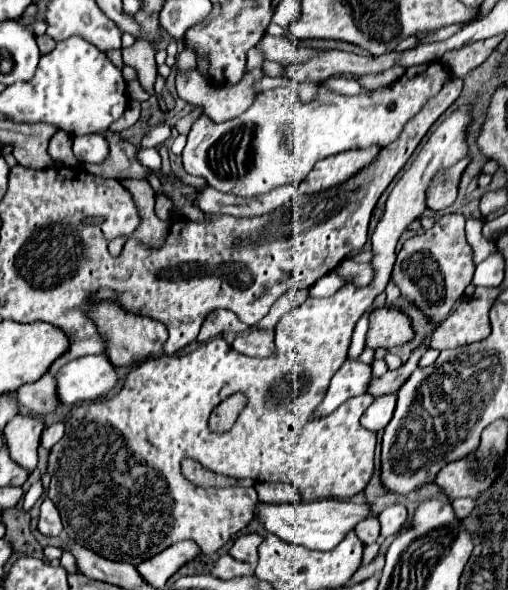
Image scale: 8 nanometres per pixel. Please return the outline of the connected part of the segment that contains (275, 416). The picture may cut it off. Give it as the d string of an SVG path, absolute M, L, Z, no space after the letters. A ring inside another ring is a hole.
M462 105L450 117L446 117L430 135L402 179L394 185L386 201L386 213L372 235L372 265L376 277L368 287L356 287L350 283L332 297L308 297L298 309L292 309L282 317L282 321L278 321L274 339L276 351L266 359L254 359L236 353L222 337L214 337L186 355L162 355L156 359L148 357L128 371L120 393L116 393L114 397L72 407L72 411L64 419L66 433L60 443L50 449L46 469L46 473L50 475L48 499L54 501L54 505L60 509L64 531L72 541L92 549L106 559L132 565L138 565L184 539L196 541L204 555L216 553L234 533L238 533L252 521L258 494L253 487L196 487L180 473L180 461L184 457L192 457L206 469L227 477L252 477L256 483L282 482L294 485L302 493L304 501L350 499L356 493L364 491L374 473L376 433L364 429L360 425L360 417L374 399L370 395L352 397L352 401L346 401L332 415L318 421L310 421L310 415L322 401L332 373L336 373L336 369L340 369L340 365L348 357L348 345L356 321L366 309L372 307L374 297L386 289L396 259L398 237L404 233L410 221L418 219L418 215L424 213L426 187L430 185L434 173L452 167L468 155L466 131L472 121L470 109L472 105ZM234 393L244 393L248 399L236 423L226 433L210 431L210 413L218 403Z

